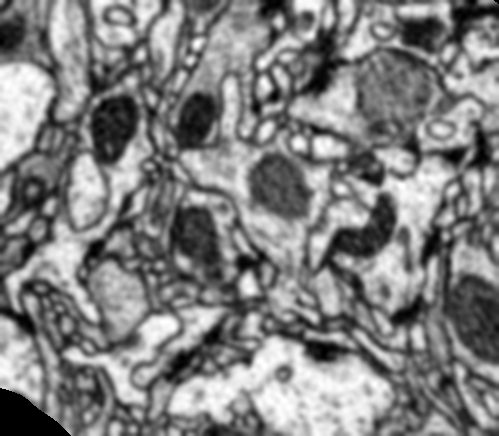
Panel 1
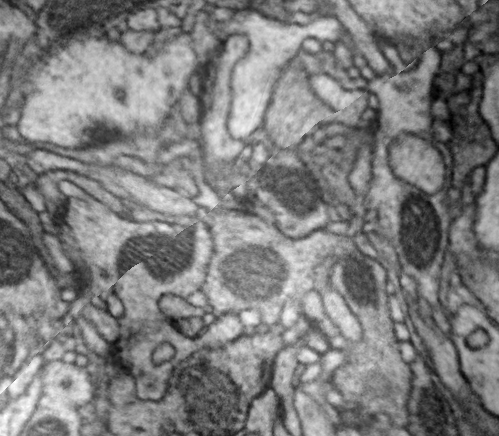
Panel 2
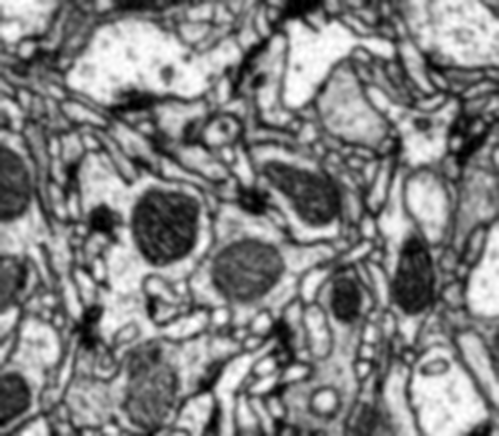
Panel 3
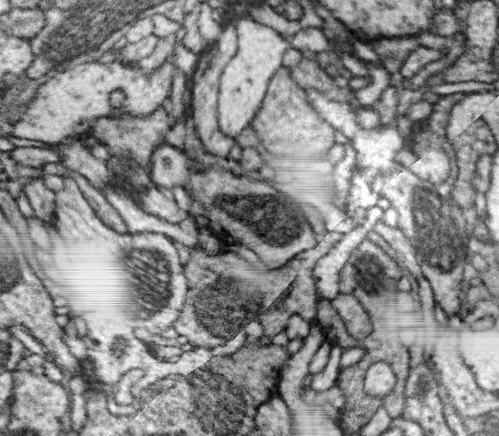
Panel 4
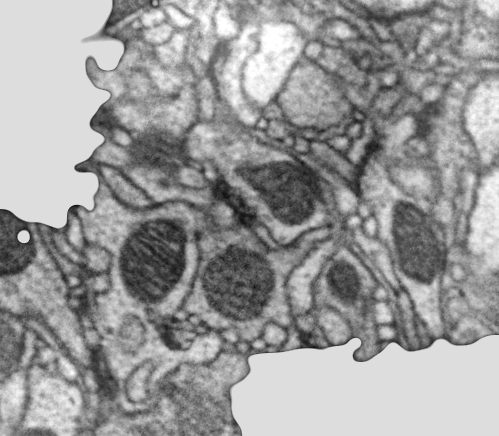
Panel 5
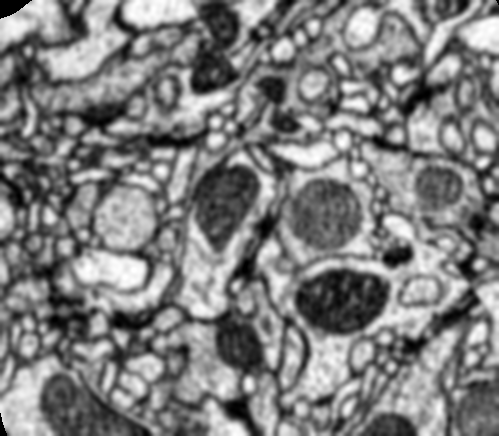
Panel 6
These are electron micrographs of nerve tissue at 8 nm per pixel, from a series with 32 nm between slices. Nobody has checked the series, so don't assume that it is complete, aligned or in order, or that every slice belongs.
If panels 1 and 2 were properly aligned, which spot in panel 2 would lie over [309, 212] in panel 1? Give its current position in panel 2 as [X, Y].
[220, 266]

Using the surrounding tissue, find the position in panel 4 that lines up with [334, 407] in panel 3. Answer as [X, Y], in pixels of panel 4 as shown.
[389, 380]

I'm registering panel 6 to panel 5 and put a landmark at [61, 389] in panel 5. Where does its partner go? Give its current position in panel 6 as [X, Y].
[498, 331]

